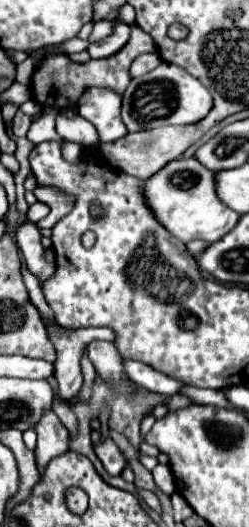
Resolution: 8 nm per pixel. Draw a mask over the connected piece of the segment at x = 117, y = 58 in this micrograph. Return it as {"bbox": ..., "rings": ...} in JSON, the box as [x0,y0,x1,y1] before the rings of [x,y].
{"bbox":[31,25,157,107],"rings":[[[137,25],[131,27],[131,33],[129,43],[119,51],[115,53],[113,57],[109,59],[99,59],[99,61],[87,61],[83,65],[79,63],[71,63],[67,55],[53,55],[53,57],[45,57],[41,61],[41,65],[35,69],[33,73],[33,79],[31,79],[31,91],[33,91],[33,97],[37,103],[41,103],[43,107],[75,107],[77,105],[77,99],[81,97],[81,93],[87,89],[87,87],[93,87],[93,85],[99,85],[99,87],[109,87],[113,91],[121,91],[127,87],[127,77],[129,77],[129,65],[133,63],[133,59],[137,55],[143,55],[143,53],[155,53],[157,51],[157,45],[153,43],[153,39],[143,31],[139,29]]]}

